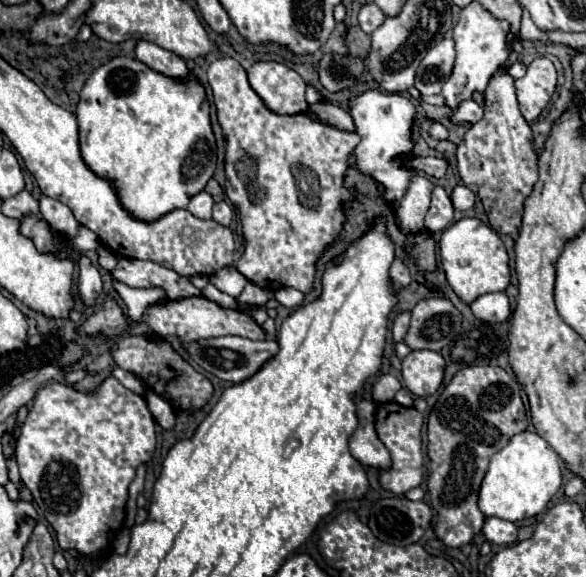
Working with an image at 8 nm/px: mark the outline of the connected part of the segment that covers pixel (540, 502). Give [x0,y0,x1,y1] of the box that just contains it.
[478,431,562,521]

